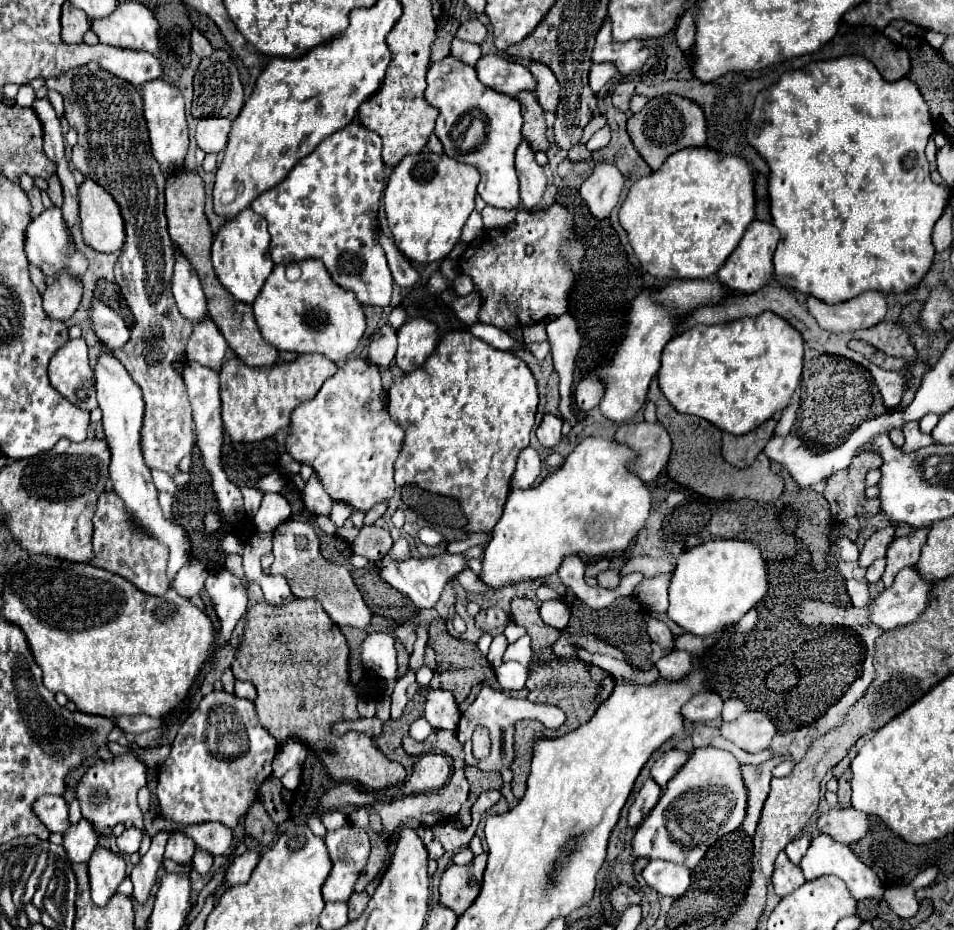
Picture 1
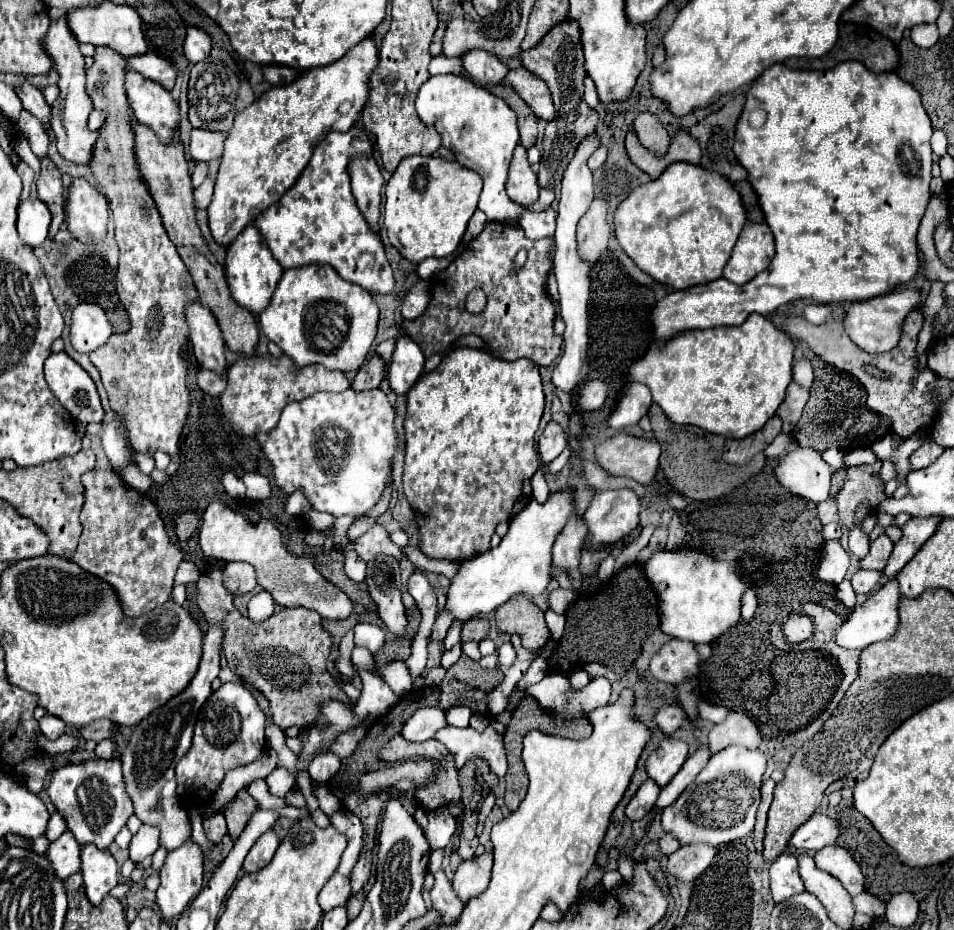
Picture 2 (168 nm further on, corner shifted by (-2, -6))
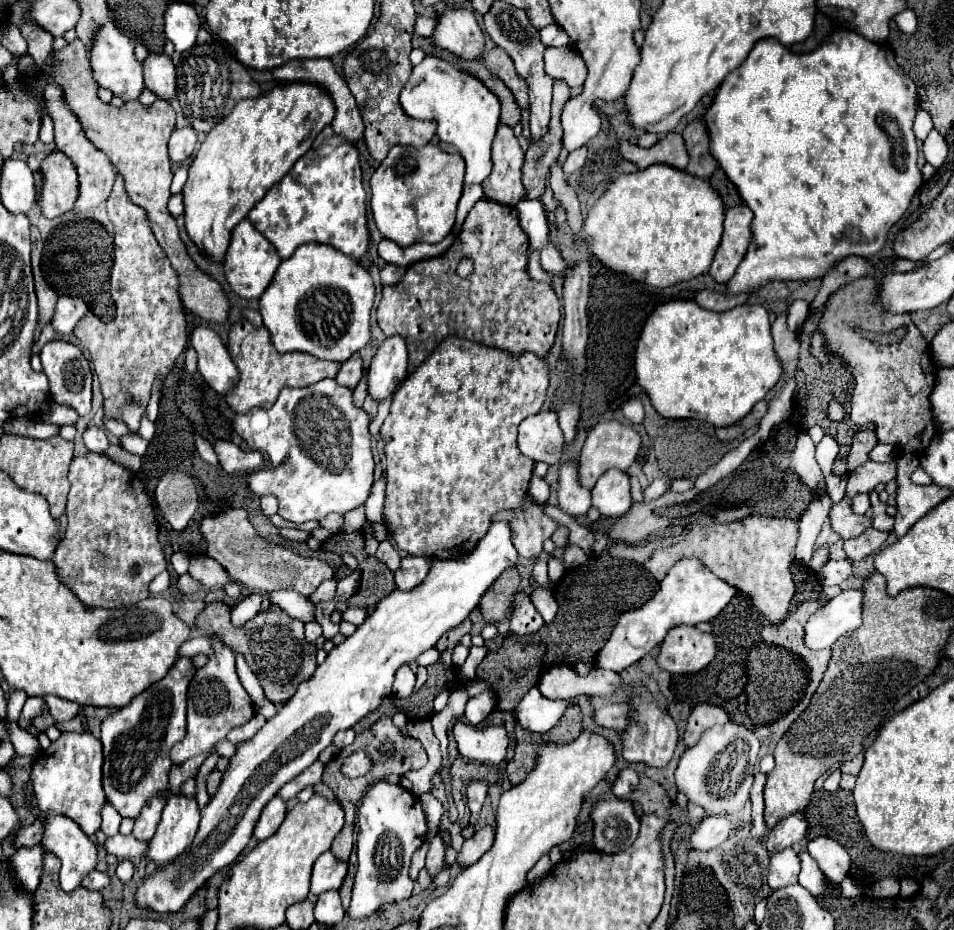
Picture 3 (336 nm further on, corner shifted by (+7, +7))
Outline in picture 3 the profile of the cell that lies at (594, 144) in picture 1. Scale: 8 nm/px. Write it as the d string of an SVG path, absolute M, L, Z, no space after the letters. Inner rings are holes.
M586 146L572 150L572 154L568 154L568 160L564 162L564 172L566 172L566 174L576 172L576 170L586 162L586 156L588 156L588 148L586 148Z

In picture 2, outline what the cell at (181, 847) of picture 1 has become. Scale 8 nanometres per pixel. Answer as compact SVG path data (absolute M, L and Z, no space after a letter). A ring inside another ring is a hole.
M211 627L203 641L203 655L199 661L199 669L195 677L191 679L189 687L169 699L169 703L157 707L157 711L149 713L137 729L133 731L127 747L121 751L119 759L123 765L125 775L125 791L129 791L129 797L133 799L135 815L147 823L161 829L161 845L171 851L183 845L191 837L191 823L187 817L187 811L183 807L181 797L177 795L177 783L175 783L175 767L179 759L189 751L193 727L197 721L197 713L201 705L211 695L211 681L219 673L219 651L221 651L223 631L221 627Z

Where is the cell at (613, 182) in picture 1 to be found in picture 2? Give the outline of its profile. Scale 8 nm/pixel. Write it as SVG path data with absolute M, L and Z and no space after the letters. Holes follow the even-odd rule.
M595 199L577 227L577 251L589 269L593 269L601 253L607 249L607 239L611 233L607 223L607 209L609 205L603 199Z

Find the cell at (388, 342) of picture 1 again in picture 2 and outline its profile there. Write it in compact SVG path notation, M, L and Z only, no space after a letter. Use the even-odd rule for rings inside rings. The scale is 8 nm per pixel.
M375 353L355 375L355 379L351 381L353 391L369 391L369 389L377 389L381 383L381 375L383 375L383 361L379 359L379 355Z

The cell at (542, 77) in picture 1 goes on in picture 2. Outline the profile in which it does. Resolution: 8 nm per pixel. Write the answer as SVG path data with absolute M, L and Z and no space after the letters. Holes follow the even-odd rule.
M517 67L505 75L505 83L511 85L521 95L521 99L531 107L531 111L539 119L543 119L543 121L555 119L553 99L551 99L547 83L543 79L539 79L525 67Z

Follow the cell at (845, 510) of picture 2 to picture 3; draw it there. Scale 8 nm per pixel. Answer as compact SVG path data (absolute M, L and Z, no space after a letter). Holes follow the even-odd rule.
M862 430L862 432L856 432L854 434L854 440L852 440L852 448L850 448L850 454L846 458L846 466L848 466L848 472L856 470L858 466L866 464L870 458L870 450L876 446L878 438L874 434L874 430Z

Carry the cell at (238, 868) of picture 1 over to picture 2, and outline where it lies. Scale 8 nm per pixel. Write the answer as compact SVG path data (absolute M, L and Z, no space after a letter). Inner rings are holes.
M271 829L271 831L265 831L257 841L255 845L251 847L251 851L247 853L245 857L245 863L243 863L243 869L247 873L253 873L253 871L259 871L263 869L275 855L279 847L279 835Z

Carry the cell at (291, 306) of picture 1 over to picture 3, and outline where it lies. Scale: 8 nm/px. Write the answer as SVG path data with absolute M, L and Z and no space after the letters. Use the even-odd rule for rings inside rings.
M304 244L298 250L282 260L270 286L258 300L258 312L268 328L272 342L278 352L306 352L316 358L344 362L354 352L362 350L370 340L370 310L374 302L374 282L370 274L352 258L344 258L338 250L324 244Z

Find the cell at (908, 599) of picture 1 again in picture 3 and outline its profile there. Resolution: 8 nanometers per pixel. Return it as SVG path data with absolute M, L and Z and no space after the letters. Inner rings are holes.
M844 590L806 622L804 642L812 650L828 648L840 636L854 632L860 624L862 624L862 592Z

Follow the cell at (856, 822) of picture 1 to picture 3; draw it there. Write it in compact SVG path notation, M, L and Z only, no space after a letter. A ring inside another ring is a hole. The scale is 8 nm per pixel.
M796 812L772 828L772 832L766 838L766 848L768 852L784 850L794 842L800 842L802 838L806 838L806 834L808 834L808 822L802 812Z

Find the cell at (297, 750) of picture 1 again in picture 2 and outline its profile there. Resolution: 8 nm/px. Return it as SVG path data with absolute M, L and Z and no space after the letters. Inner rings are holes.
M327 753L327 755L319 755L315 757L315 761L309 765L309 775L313 781L317 783L327 783L341 767L341 759L335 753Z

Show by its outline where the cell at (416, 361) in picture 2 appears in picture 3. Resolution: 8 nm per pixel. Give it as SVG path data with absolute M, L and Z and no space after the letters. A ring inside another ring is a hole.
M390 336L378 348L370 372L368 372L368 394L376 400L384 400L394 392L400 380L408 372L408 348L404 338Z

